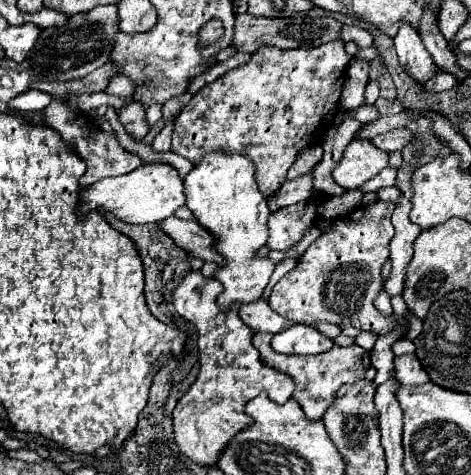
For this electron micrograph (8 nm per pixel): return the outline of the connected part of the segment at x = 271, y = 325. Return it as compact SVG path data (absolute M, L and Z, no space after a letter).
M260 297L256 303L242 305L240 319L254 331L266 331L266 333L280 333L294 325L294 323L288 323L288 319L280 317L276 311L272 311L272 307L268 307L264 297Z

